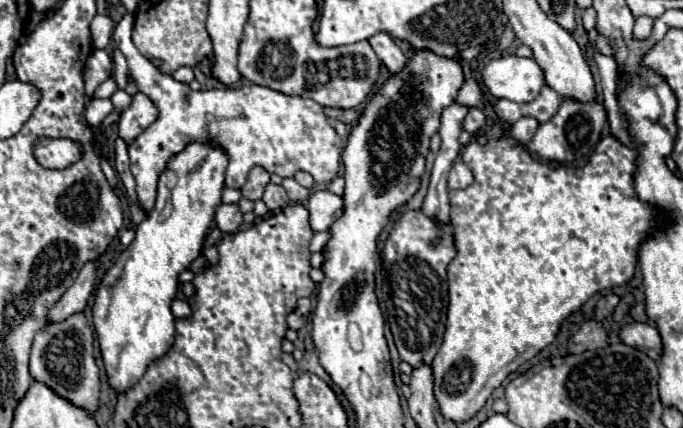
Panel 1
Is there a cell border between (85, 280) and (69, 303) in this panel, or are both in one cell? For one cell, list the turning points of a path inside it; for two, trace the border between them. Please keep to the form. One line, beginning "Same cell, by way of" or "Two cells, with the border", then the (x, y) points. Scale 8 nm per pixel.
Same cell, by way of (79, 292)

